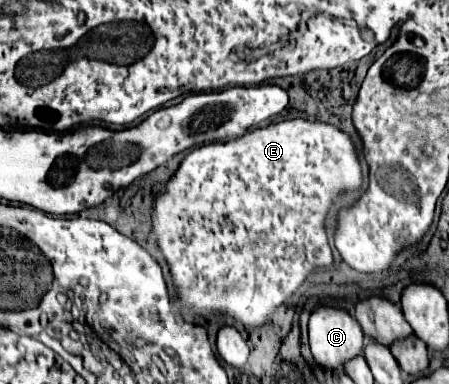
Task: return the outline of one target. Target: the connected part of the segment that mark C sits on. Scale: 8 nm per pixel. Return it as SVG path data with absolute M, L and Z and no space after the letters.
M319 305L313 309L311 317L309 317L309 345L311 345L311 353L315 357L315 361L321 367L343 367L345 361L353 359L355 355L363 353L363 331L357 323L357 319L341 307L329 307L329 305Z

